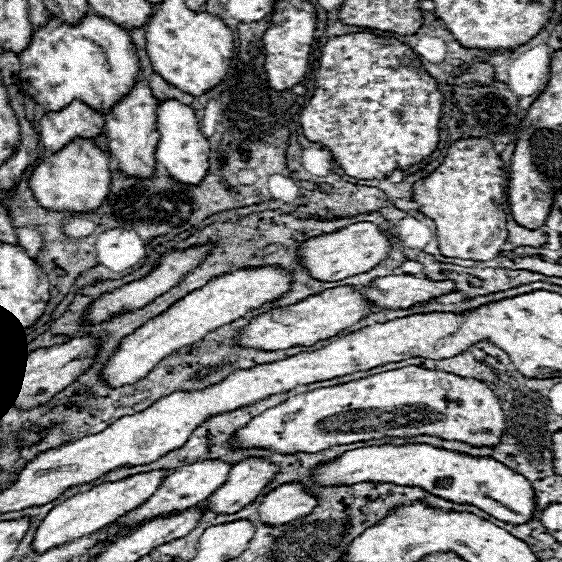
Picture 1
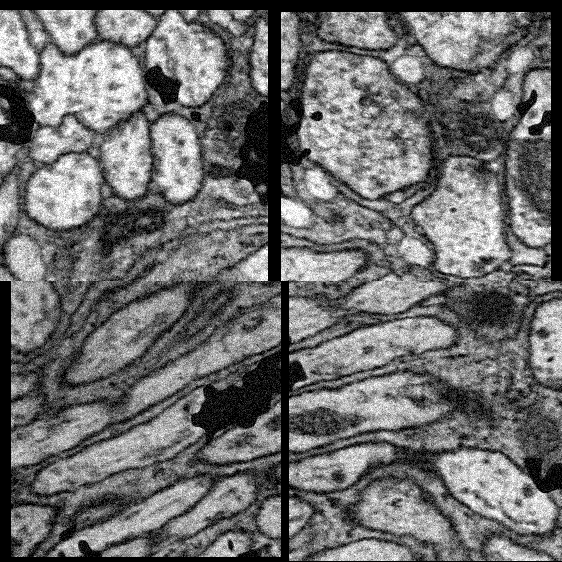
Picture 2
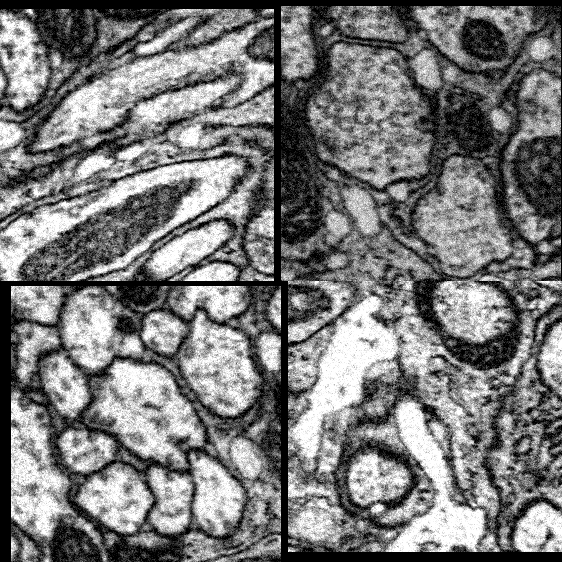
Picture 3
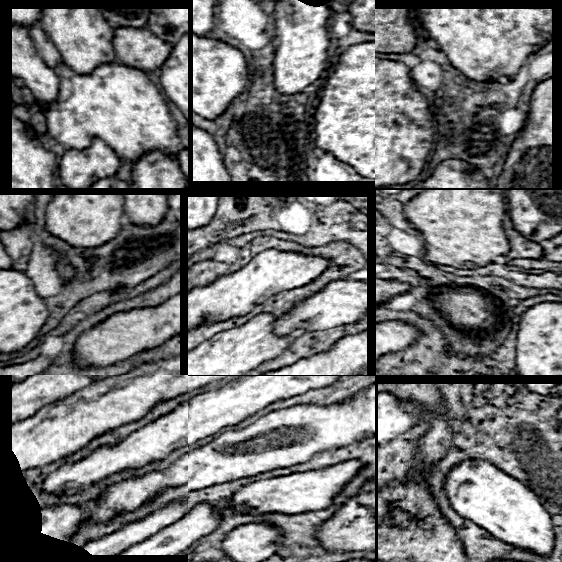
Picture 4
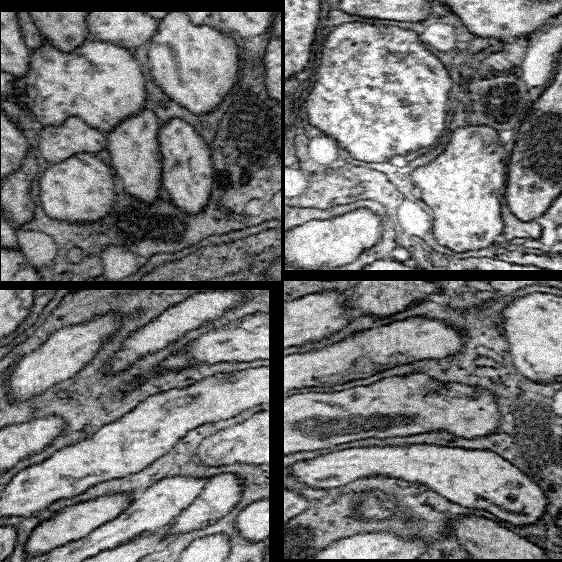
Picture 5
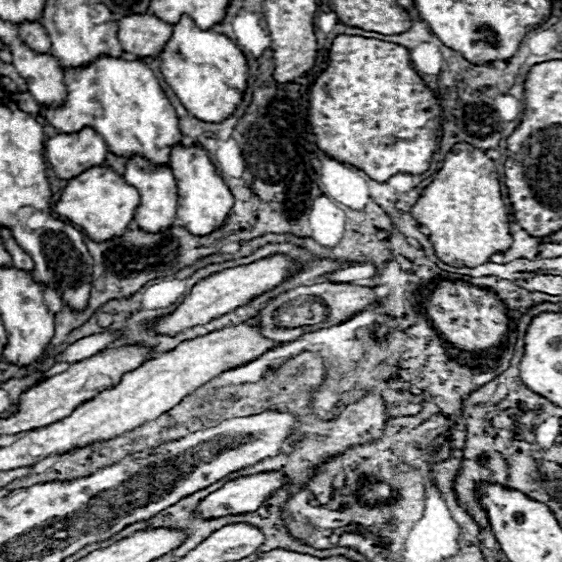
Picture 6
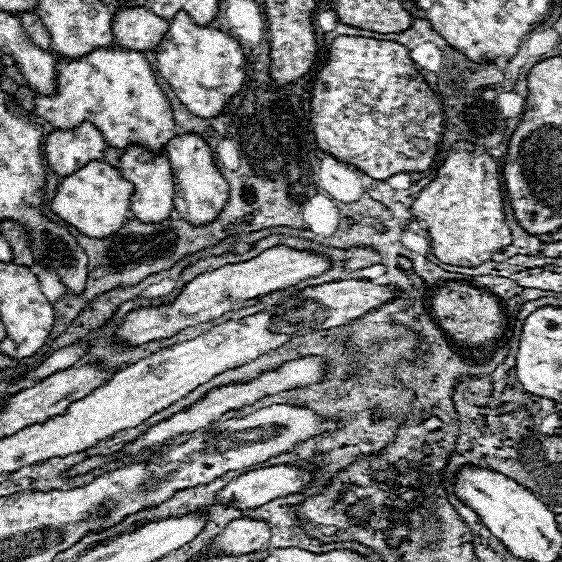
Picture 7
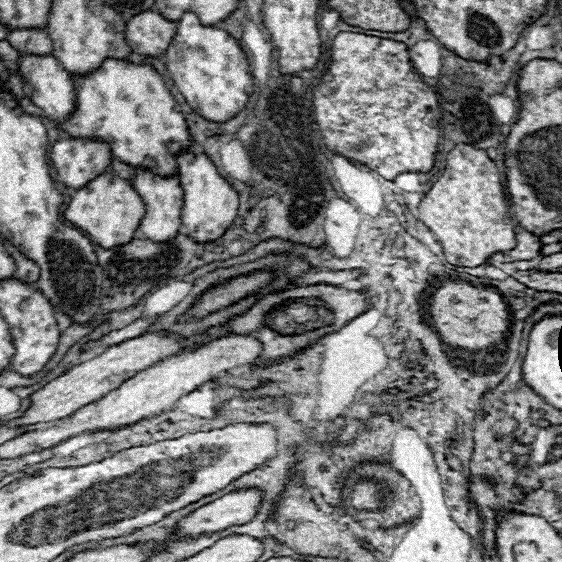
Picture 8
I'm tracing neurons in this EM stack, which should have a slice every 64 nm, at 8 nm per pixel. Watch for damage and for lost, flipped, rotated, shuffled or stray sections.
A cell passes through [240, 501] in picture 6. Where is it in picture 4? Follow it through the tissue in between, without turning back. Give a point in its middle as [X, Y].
[314, 490]

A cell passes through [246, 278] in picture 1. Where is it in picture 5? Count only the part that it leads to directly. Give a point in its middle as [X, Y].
[203, 308]

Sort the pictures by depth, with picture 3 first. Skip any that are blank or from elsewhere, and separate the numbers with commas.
3, 8, 6, 7, 4, 2, 5, 1

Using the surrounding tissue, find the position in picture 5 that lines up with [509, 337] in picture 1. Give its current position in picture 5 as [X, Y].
[512, 336]

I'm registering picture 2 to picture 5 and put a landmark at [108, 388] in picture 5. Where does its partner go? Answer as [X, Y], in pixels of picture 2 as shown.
[138, 387]

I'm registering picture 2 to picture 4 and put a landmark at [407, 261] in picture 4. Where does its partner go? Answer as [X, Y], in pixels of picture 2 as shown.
[415, 273]

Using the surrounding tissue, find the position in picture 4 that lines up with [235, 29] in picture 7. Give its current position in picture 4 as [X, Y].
[238, 42]

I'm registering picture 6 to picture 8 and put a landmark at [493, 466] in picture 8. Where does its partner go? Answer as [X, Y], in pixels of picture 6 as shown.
[494, 459]

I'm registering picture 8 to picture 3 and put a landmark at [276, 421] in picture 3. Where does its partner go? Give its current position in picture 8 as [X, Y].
[270, 130]

